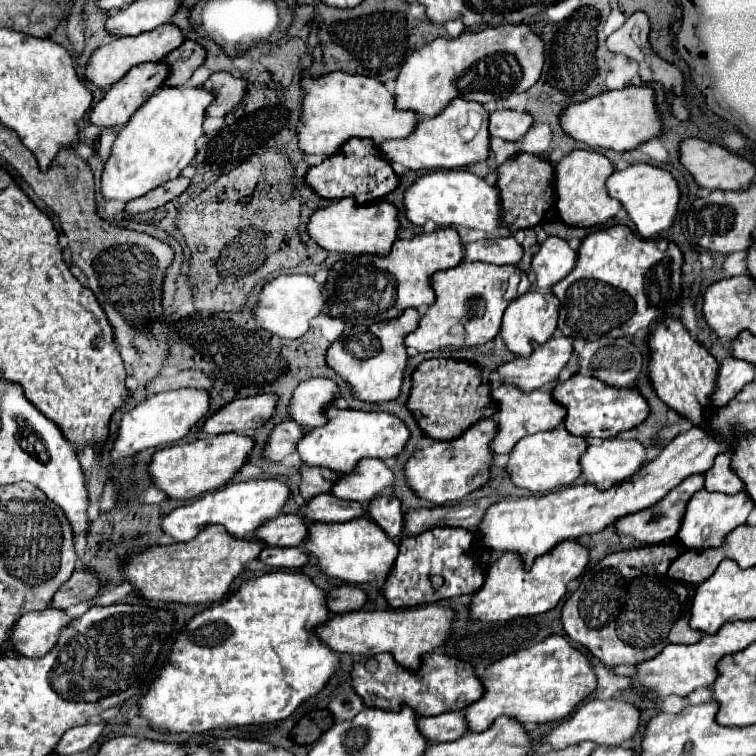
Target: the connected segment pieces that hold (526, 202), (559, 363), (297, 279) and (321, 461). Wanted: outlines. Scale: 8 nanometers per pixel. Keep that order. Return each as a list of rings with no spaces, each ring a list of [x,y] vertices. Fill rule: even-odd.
[[[517,153],[509,157],[497,169],[495,187],[499,189],[499,197],[501,197],[501,227],[505,227],[511,233],[543,223],[543,219],[555,205],[553,165],[531,153]]]
[[[553,337],[543,345],[533,345],[531,357],[517,357],[497,367],[501,383],[515,385],[523,393],[557,381],[561,369],[567,365],[573,351],[571,337]]]
[[[279,275],[265,283],[257,295],[257,305],[251,311],[257,325],[265,331],[285,339],[297,339],[309,329],[309,321],[313,317],[327,313],[327,297],[323,283],[315,283],[309,275]]]
[[[331,405],[325,407],[323,413],[327,417],[327,423],[309,429],[297,443],[297,453],[305,465],[327,467],[335,473],[351,473],[353,465],[357,465],[357,461],[363,457],[387,459],[399,455],[409,439],[407,427],[395,415],[389,413],[337,409]]]

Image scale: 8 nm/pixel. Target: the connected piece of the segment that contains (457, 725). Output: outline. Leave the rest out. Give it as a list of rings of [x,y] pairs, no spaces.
[[[441,713],[435,717],[419,717],[417,727],[429,743],[455,741],[467,733],[467,723],[463,713]]]

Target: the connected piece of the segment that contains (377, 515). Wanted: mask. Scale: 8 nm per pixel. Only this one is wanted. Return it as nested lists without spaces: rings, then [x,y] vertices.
[[[379,495],[373,501],[369,501],[367,507],[367,517],[375,521],[391,539],[401,537],[403,529],[403,509],[401,501],[393,495]]]

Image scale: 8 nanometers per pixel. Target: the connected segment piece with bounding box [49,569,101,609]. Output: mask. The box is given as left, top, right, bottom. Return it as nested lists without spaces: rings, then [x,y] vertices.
[[[87,569],[75,571],[71,575],[71,579],[65,581],[65,585],[61,585],[61,589],[55,593],[55,597],[53,597],[49,607],[67,609],[69,605],[75,605],[75,603],[81,603],[81,601],[89,601],[99,591],[99,587],[101,587],[101,583],[95,577],[95,573],[91,573]]]

